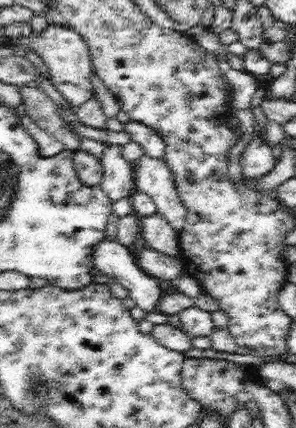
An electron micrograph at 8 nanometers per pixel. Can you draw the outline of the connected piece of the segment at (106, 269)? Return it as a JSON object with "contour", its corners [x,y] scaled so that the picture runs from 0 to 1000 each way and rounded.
{"contour":[[[395,556],[355,558],[318,593],[324,636],[395,652],[493,729],[541,727],[551,701],[544,654],[507,643],[470,614],[459,589]]]}

